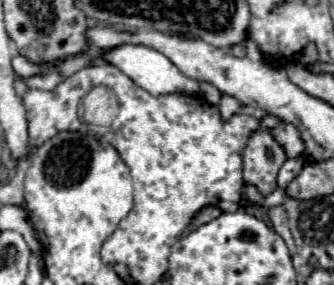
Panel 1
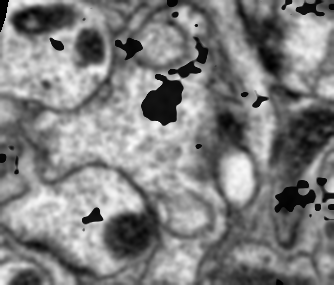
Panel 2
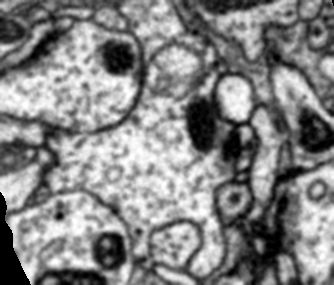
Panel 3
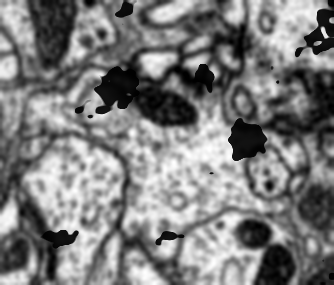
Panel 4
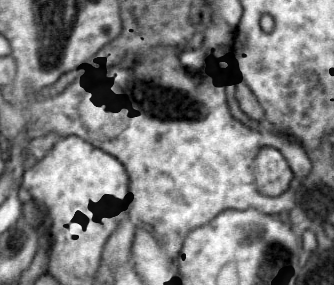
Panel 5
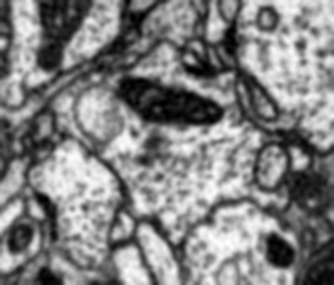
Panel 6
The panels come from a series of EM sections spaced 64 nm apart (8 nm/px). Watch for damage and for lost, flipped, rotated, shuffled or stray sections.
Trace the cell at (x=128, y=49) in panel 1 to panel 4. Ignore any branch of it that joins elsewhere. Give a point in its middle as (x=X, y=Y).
(x=155, y=65)

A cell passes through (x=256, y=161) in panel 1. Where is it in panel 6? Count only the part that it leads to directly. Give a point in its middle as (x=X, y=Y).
(x=273, y=163)

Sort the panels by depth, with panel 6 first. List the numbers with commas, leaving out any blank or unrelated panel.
6, 5, 4, 3, 2, 1

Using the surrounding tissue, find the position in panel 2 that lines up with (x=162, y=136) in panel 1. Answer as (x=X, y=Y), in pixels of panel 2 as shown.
(x=169, y=153)

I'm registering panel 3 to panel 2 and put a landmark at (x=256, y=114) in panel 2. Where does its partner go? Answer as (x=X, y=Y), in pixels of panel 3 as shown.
(x=257, y=157)

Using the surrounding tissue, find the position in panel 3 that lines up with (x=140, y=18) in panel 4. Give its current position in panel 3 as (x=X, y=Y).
(x=281, y=75)

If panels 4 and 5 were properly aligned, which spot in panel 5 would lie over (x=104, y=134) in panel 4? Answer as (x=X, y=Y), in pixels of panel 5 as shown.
(x=102, y=137)

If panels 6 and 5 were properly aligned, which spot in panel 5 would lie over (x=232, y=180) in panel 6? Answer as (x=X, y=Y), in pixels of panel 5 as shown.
(x=237, y=188)

